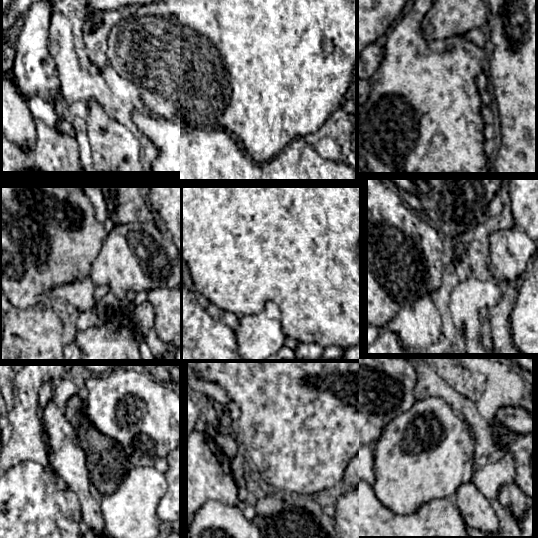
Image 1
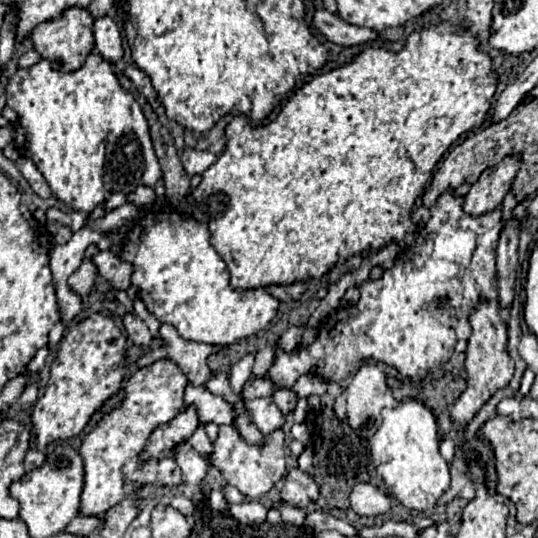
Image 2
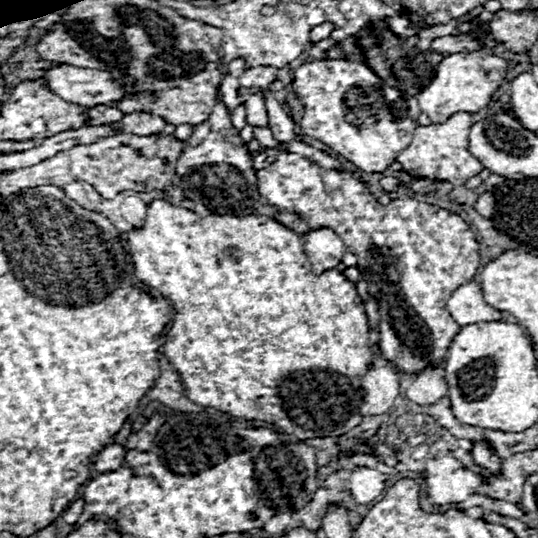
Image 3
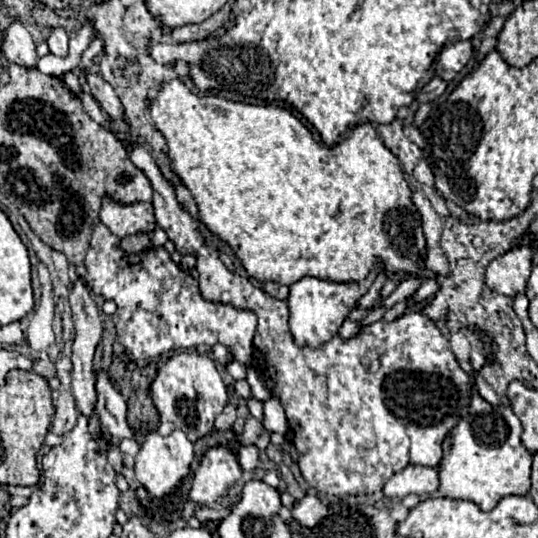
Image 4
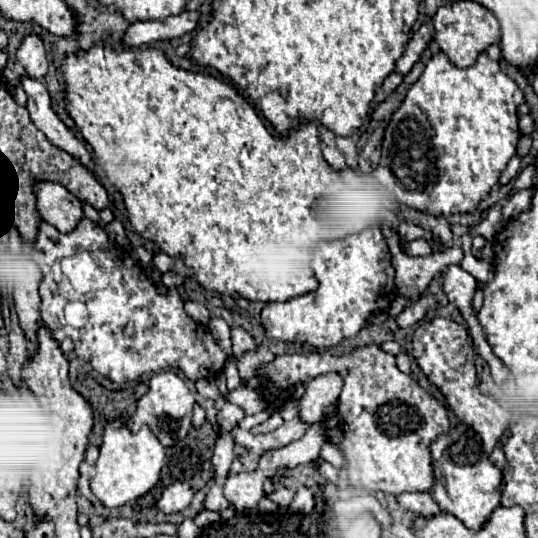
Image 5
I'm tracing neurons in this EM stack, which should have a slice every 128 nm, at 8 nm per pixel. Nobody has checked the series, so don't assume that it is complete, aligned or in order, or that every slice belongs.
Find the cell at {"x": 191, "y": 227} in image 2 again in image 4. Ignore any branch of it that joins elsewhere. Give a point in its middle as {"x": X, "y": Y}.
{"x": 318, "y": 308}

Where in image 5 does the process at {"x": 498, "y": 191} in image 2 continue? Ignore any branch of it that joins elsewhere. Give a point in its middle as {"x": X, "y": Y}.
{"x": 60, "y": 209}

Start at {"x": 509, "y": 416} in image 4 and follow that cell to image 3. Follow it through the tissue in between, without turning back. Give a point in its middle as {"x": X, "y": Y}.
{"x": 492, "y": 378}

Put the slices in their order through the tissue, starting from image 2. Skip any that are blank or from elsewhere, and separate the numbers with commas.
2, 5, 4, 1, 3

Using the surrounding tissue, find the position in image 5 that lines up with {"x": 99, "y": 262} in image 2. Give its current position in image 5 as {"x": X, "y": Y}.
{"x": 440, "y": 263}

